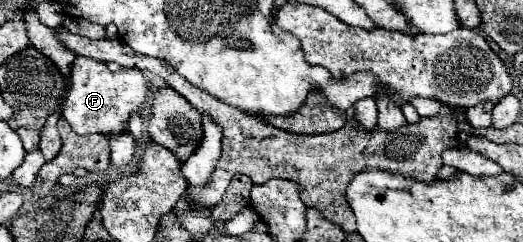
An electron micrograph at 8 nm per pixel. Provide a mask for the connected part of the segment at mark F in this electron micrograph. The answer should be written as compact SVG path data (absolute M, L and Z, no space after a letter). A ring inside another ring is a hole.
M76 56L62 116L78 134L122 134L128 131L130 112L142 110L150 90L148 78L140 70L110 72L100 60Z

